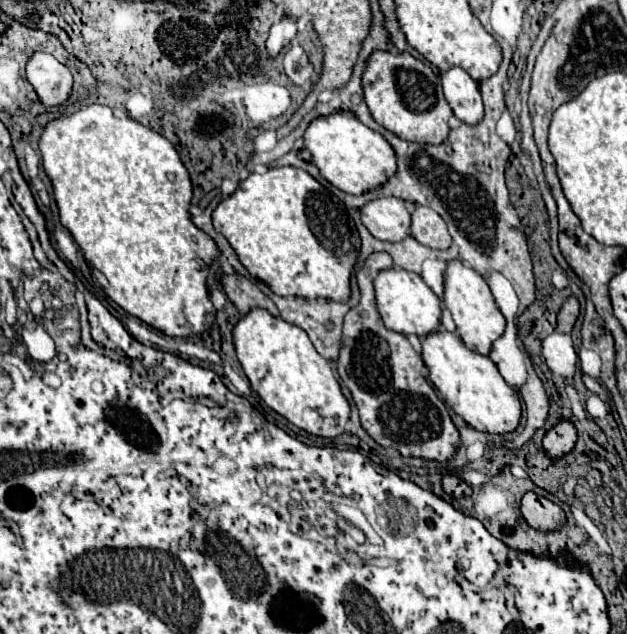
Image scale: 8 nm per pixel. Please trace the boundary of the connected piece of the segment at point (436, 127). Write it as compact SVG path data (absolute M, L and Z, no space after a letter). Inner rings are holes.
M374 50L366 60L362 90L372 118L396 136L422 144L442 144L448 138L448 118L452 116L452 108L444 100L440 78L428 64L414 58L412 54Z

